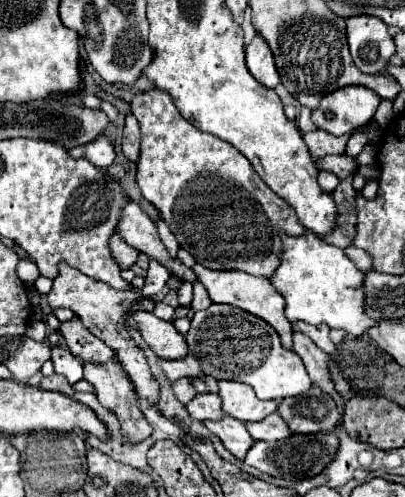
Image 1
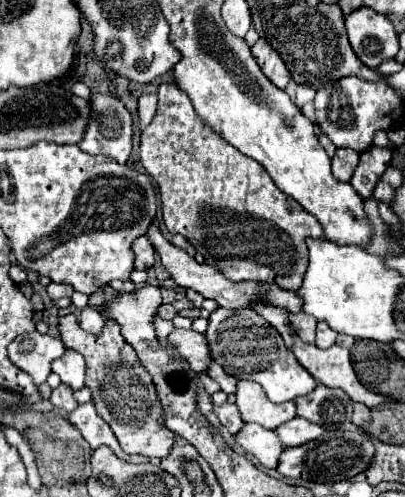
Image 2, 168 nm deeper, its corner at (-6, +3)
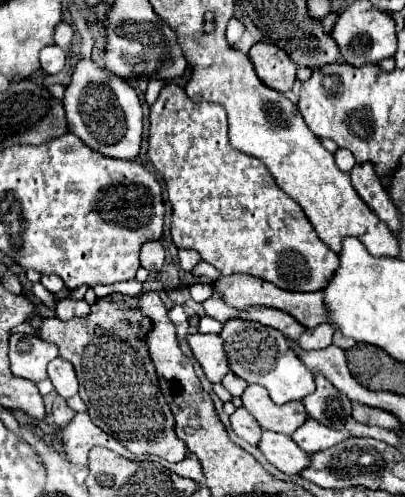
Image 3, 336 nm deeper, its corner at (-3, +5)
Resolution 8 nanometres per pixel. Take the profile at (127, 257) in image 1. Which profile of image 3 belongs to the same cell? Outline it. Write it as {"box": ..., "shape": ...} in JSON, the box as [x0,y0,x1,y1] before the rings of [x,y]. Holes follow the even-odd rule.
{"box":[140,241,166,271],"shape":[[[148,241],[140,249],[140,263],[148,271],[160,271],[164,257],[166,255],[164,255],[164,247],[160,245],[160,241]]]}

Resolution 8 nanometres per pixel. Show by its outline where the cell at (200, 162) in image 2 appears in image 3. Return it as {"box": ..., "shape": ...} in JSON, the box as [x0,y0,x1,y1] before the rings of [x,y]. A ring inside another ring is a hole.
{"box":[146,83,338,291],"shape":[[[168,83],[150,107],[148,153],[146,157],[162,175],[172,205],[170,233],[176,247],[196,249],[222,275],[246,273],[260,277],[288,291],[320,291],[338,267],[338,255],[320,241],[302,207],[278,189],[274,177],[262,161],[236,151],[228,141],[226,113],[214,103],[194,103],[182,87]]]}

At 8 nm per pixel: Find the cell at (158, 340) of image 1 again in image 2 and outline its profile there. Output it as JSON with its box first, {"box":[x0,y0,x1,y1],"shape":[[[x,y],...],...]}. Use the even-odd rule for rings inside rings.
{"box":[169,329,211,373],"shape":[[[175,329],[169,335],[169,343],[189,361],[191,369],[195,373],[207,373],[211,367],[211,351],[207,337],[197,333],[197,331],[187,331],[187,329]]]}

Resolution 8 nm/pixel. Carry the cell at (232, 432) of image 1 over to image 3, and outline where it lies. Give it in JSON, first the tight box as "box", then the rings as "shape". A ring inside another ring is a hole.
{"box":[258,431,310,475],"shape":[[[262,431],[258,449],[276,469],[280,469],[286,475],[296,475],[310,465],[308,453],[304,453],[288,435]]]}

